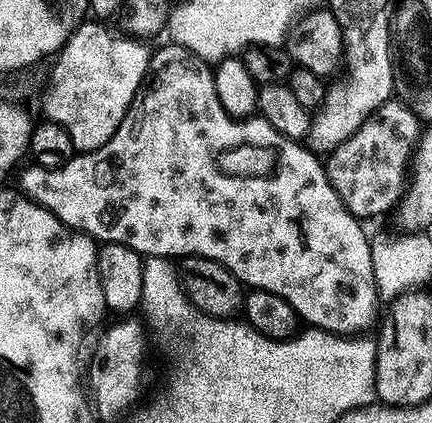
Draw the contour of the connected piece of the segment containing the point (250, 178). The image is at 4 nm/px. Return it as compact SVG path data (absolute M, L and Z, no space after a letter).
M168 41L165 47L151 52L148 61L148 74L145 75L140 90L137 91L134 101L128 106L128 112L122 117L118 129L102 145L93 151L85 151L72 156L72 160L53 171L45 167L28 165L20 175L19 190L33 202L39 203L54 217L58 217L73 231L80 231L83 235L99 241L101 244L121 243L130 249L149 255L165 257L183 257L185 255L201 255L221 263L227 271L234 273L245 288L266 290L278 297L284 298L296 311L305 324L313 328L330 331L337 335L351 336L360 333L363 327L372 323L376 313L378 294L375 285L374 265L372 264L370 235L363 231L361 220L351 215L344 203L338 197L334 185L330 185L328 173L323 162L320 163L315 154L307 146L301 145L295 139L288 139L278 129L274 129L265 119L259 117L245 117L236 119L226 109L222 109L222 101L218 101L218 93L214 89L213 68L209 60L200 59L190 49Z

